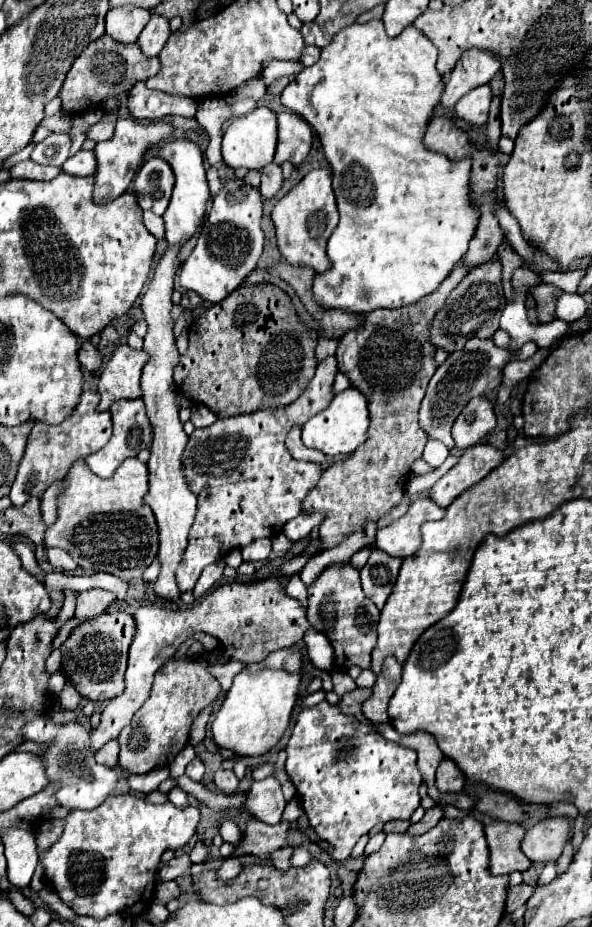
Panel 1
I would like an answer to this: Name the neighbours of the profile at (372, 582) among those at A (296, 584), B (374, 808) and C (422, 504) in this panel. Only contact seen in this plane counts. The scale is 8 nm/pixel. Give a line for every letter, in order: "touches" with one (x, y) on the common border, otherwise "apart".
A: apart
B: apart
C: touches (389, 553)

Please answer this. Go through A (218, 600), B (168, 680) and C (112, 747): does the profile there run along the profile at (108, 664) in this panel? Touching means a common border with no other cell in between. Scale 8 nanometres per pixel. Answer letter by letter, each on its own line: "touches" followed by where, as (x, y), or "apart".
A: touches (126, 660)
B: apart
C: apart

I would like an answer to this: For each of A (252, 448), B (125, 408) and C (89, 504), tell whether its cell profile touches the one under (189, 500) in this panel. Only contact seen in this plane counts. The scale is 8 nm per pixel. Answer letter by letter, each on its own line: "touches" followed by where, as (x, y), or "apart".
A: touches (195, 510)
B: touches (148, 420)
C: touches (152, 510)

